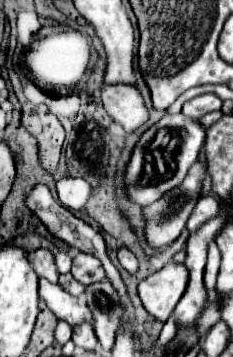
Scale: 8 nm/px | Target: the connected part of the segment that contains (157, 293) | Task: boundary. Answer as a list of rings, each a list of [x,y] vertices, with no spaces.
[[[170,262],[162,270],[150,274],[138,284],[138,294],[144,308],[156,318],[166,322],[188,286],[188,268]]]

